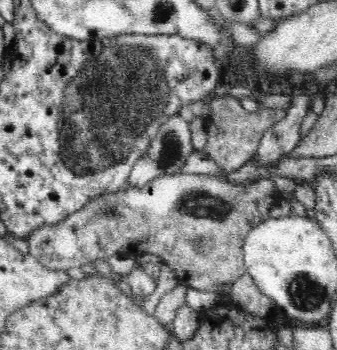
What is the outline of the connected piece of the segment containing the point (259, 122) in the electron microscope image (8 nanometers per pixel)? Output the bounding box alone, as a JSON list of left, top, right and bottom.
[203,94,285,167]

